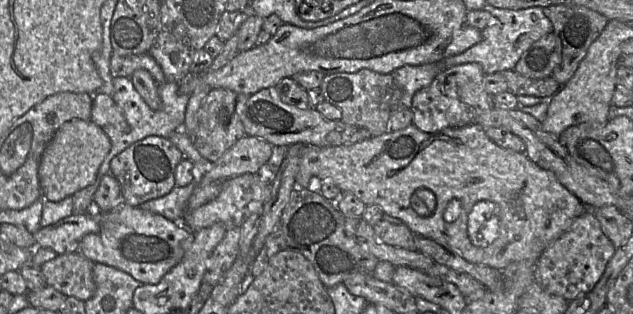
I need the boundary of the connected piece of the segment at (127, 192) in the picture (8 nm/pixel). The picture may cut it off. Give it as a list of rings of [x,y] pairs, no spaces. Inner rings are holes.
[[[149,136],[116,155],[110,162],[110,173],[120,184],[122,200],[138,207],[167,195],[176,186],[176,167],[183,159],[183,154],[169,138]]]

